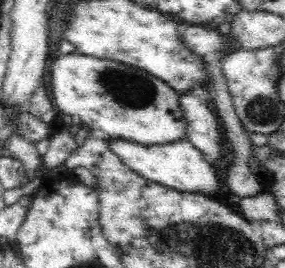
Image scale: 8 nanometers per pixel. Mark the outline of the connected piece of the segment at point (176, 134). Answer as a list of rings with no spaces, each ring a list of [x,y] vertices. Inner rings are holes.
[[[85,54],[59,55],[51,65],[49,91],[57,111],[73,116],[89,130],[101,129],[111,138],[165,145],[185,137],[187,120],[179,107],[179,94],[142,69]]]

